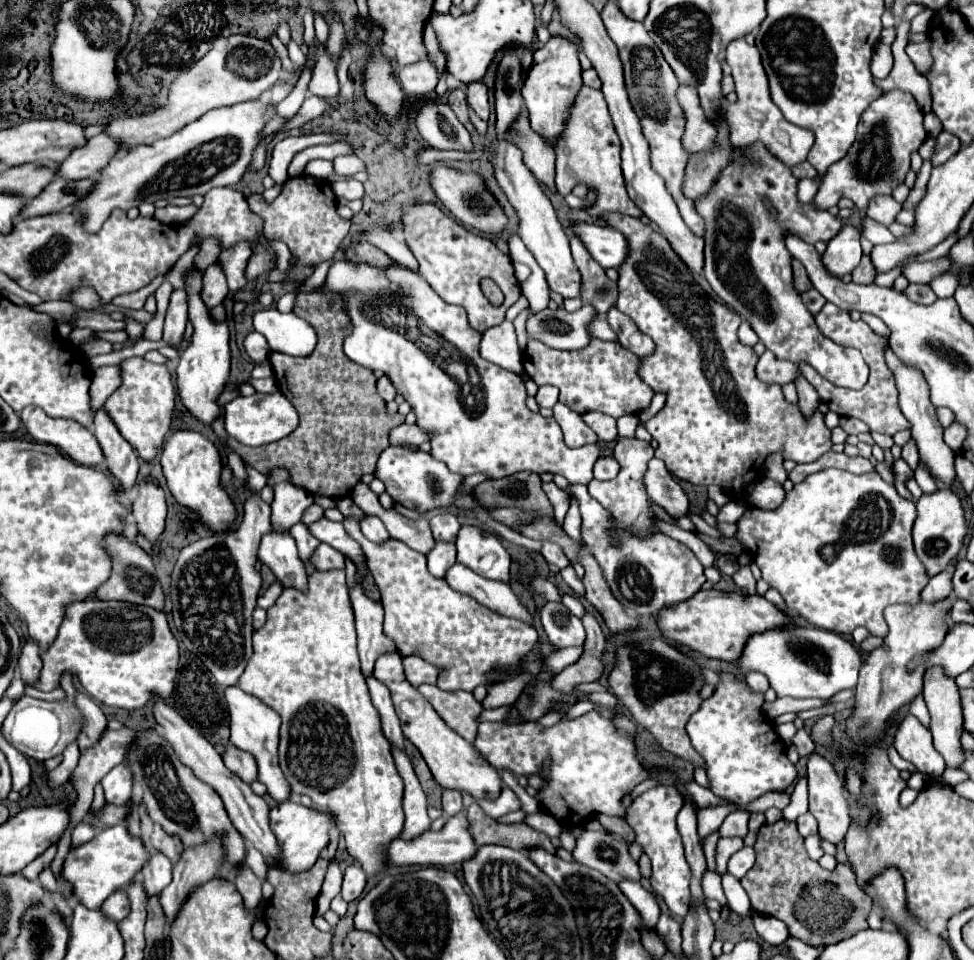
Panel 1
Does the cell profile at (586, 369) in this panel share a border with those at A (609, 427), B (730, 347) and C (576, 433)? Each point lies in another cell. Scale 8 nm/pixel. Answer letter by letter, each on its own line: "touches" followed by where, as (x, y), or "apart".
A: touches (600, 412)
B: touches (641, 379)
C: touches (570, 408)

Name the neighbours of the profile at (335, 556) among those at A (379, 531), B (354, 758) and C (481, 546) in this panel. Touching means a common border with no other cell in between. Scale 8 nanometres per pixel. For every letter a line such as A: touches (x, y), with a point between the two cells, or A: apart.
A: apart
B: touches (328, 570)
C: apart

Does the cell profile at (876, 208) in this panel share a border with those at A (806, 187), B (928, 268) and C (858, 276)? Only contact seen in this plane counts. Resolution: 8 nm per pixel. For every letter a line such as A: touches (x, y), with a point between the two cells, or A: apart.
A: apart
B: apart
C: apart

